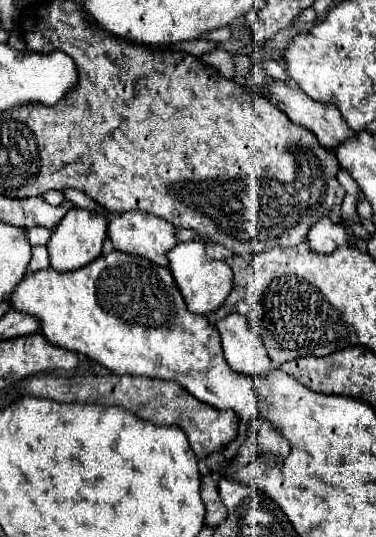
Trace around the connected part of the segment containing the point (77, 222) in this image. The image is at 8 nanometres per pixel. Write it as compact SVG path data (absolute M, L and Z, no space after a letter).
M72 207L62 221L56 225L50 241L48 241L48 251L50 251L50 267L56 271L74 271L90 261L94 261L102 253L102 243L106 239L108 231L108 219L96 211Z

